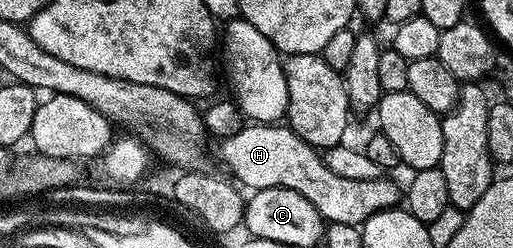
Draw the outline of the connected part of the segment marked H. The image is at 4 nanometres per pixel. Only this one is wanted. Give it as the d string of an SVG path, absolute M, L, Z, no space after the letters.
M251 122L237 134L221 141L218 147L220 158L227 163L226 171L244 189L297 190L297 194L305 194L305 198L309 198L309 202L317 206L324 221L332 224L345 222L362 226L370 216L386 208L396 207L401 200L400 185L398 188L388 178L379 177L361 182L354 178L341 178L341 174L333 174L317 149L302 140L289 126Z

